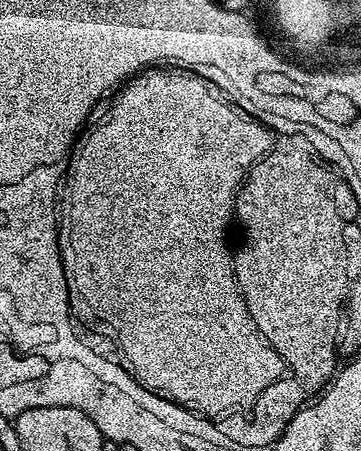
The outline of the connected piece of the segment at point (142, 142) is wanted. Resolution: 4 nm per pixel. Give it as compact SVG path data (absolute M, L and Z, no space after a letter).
M177 65L150 66L132 76L100 110L89 116L74 142L73 150L69 152L69 166L63 180L63 198L59 203L57 244L61 250L67 289L71 292L71 309L77 314L78 320L82 324L94 323L99 330L117 338L117 343L125 354L124 362L139 385L143 385L143 389L151 389L151 393L159 393L162 397L175 401L183 409L197 406L200 412L217 418L218 412L227 405L231 407L241 402L255 402L261 389L267 389L269 380L277 382L280 379L281 363L264 346L261 337L252 331L249 316L246 315L241 299L238 299L233 283L233 278L237 276L233 268L234 252L231 247L229 251L229 239L225 236L229 231L229 222L232 224L235 219L237 192L249 170L273 148L275 135L260 123L262 120L252 110L246 109L240 102L232 103L221 92L220 82L212 83L201 75L204 74L193 69L182 69Z

